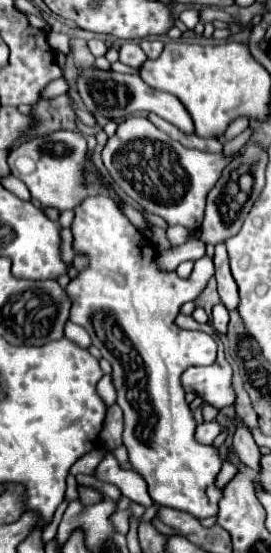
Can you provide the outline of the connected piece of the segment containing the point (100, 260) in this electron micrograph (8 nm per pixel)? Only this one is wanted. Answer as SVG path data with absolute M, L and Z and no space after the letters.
M105 196L87 198L81 206L77 206L71 230L73 248L89 256L89 268L79 272L79 276L67 286L67 294L73 302L69 320L83 326L89 332L93 346L97 346L103 358L111 362L111 378L117 390L117 404L125 414L123 444L129 452L133 470L145 478L153 502L189 512L199 520L215 516L217 502L221 498L221 490L215 486L215 476L221 470L221 458L215 448L195 442L193 434L197 424L185 402L185 392L179 378L187 366L213 364L217 344L205 332L191 332L175 326L179 308L185 302L195 300L213 276L213 260L207 256L197 260L187 280L181 280L175 272L161 272L155 264L155 248L151 240L143 238L127 220L127 216L115 206L115 202Z

